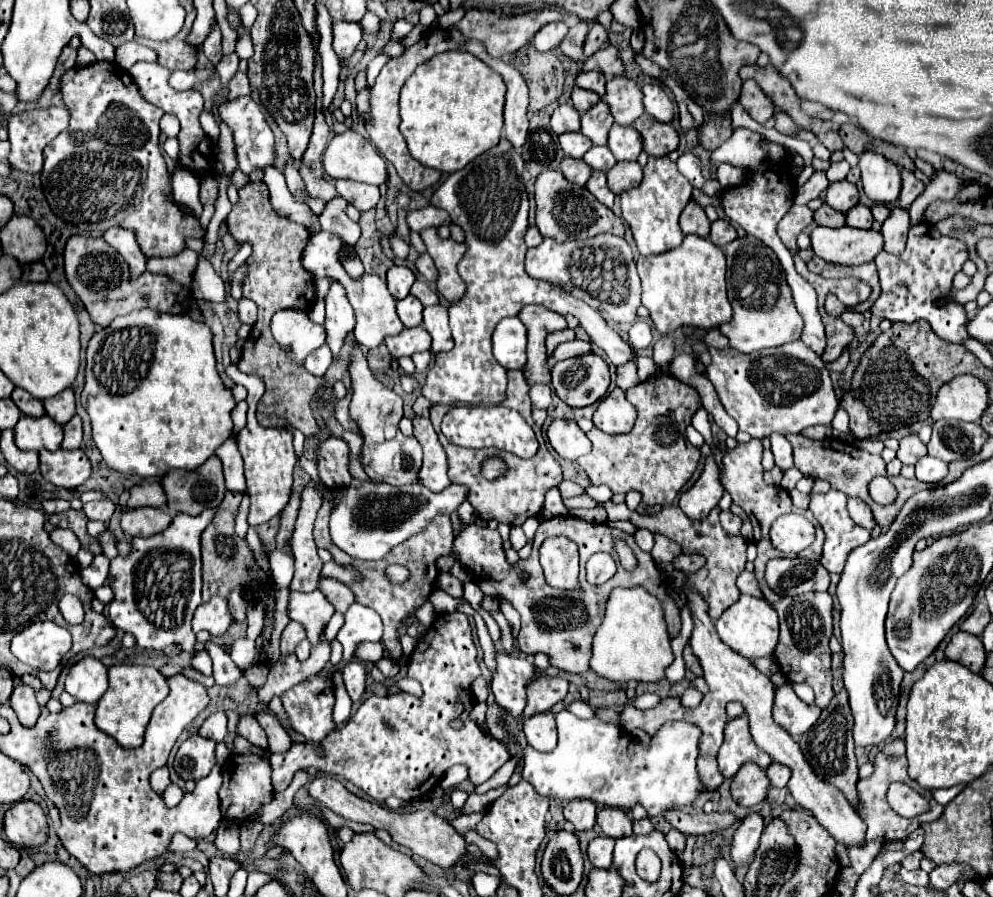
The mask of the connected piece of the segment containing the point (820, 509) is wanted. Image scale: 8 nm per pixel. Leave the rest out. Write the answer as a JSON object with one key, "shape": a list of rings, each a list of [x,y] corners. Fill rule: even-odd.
{"shape":[[[831,489],[831,491],[825,493],[825,495],[811,497],[809,509],[813,511],[813,515],[817,517],[817,521],[821,523],[821,527],[823,527],[823,531],[825,531],[825,537],[827,537],[827,539],[825,539],[825,545],[823,545],[823,555],[821,555],[821,561],[819,561],[819,563],[821,563],[827,571],[839,575],[839,573],[843,571],[843,565],[845,565],[845,561],[847,561],[847,555],[849,555],[855,547],[867,543],[867,541],[871,539],[871,535],[869,535],[867,529],[859,527],[859,525],[849,517],[849,511],[847,511],[847,495],[845,495],[845,493],[839,493],[839,491],[835,491],[835,489]]]}

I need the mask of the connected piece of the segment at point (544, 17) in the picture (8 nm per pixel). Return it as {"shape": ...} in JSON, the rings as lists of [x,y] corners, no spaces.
{"shape":[[[469,9],[465,13],[465,17],[461,19],[461,23],[457,23],[455,27],[461,31],[461,35],[465,39],[477,39],[481,41],[489,55],[491,57],[501,57],[505,55],[507,51],[509,53],[515,53],[519,51],[523,45],[529,43],[529,39],[547,23],[551,21],[563,21],[565,15],[557,9],[543,9],[543,11],[531,11],[531,13],[525,13],[525,15],[513,15],[513,17],[507,17],[507,15],[497,15],[493,11],[487,11],[487,9]]]}

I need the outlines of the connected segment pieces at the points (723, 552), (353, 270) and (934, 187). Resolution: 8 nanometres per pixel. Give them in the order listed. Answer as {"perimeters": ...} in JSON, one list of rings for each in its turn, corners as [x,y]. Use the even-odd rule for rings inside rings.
{"perimeters":[[[[605,501],[601,503],[601,507],[607,511],[607,519],[609,521],[631,521],[633,525],[637,525],[639,529],[649,529],[651,533],[661,533],[673,541],[677,541],[681,547],[683,547],[683,553],[699,553],[707,559],[707,563],[689,577],[689,585],[693,589],[699,589],[699,593],[703,597],[707,597],[705,601],[709,603],[709,615],[711,619],[719,619],[721,613],[731,607],[741,591],[737,589],[735,585],[735,579],[739,577],[739,573],[745,569],[745,563],[747,563],[747,557],[745,557],[745,551],[747,551],[747,541],[741,539],[741,537],[733,537],[729,533],[725,533],[725,529],[721,527],[719,523],[719,509],[715,507],[705,519],[701,521],[693,521],[689,519],[679,507],[663,507],[659,509],[657,513],[651,513],[651,515],[643,515],[643,513],[637,513],[637,511],[631,511],[625,503],[613,503],[613,501]]],[[[343,249],[343,251],[341,251],[341,263],[343,263],[345,271],[347,271],[353,279],[361,277],[363,265],[361,265],[361,260],[353,253],[353,251],[351,251],[351,249]]],[[[943,169],[935,171],[931,175],[931,181],[925,185],[925,191],[909,207],[911,225],[917,225],[917,223],[923,221],[923,213],[931,205],[931,201],[939,201],[939,199],[949,201],[949,199],[953,199],[955,193],[959,191],[959,185],[961,185],[961,179],[955,173],[949,173],[949,171],[943,171]]]]}

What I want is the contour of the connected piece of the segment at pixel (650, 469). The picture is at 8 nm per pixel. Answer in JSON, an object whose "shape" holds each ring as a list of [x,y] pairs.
{"shape":[[[653,377],[645,383],[627,389],[627,397],[635,405],[639,417],[629,433],[607,435],[593,427],[587,437],[593,443],[593,451],[579,457],[577,463],[589,475],[591,483],[603,483],[613,493],[641,491],[643,503],[649,507],[669,505],[683,485],[691,479],[699,463],[699,449],[685,439],[685,427],[691,423],[699,405],[699,395],[693,387],[681,383],[675,377]]]}

